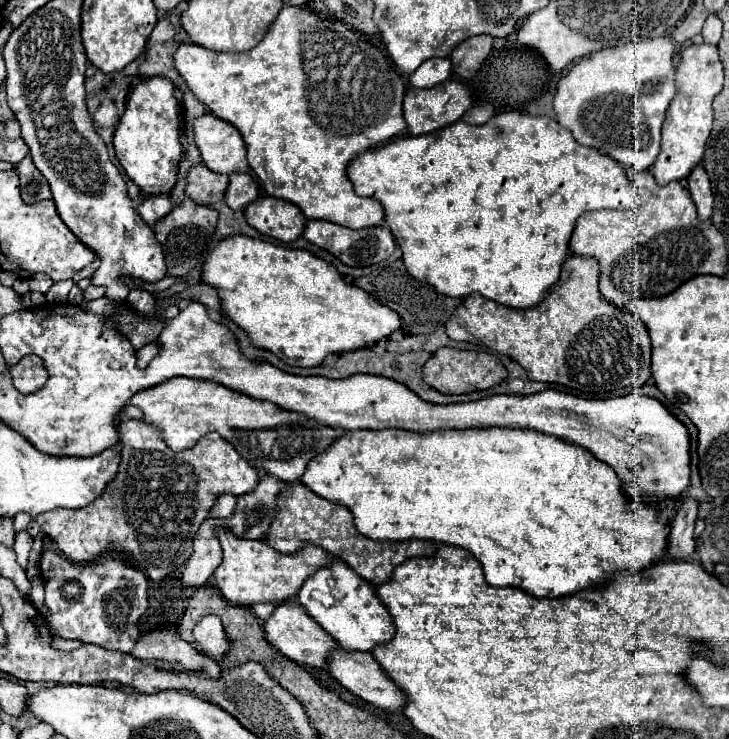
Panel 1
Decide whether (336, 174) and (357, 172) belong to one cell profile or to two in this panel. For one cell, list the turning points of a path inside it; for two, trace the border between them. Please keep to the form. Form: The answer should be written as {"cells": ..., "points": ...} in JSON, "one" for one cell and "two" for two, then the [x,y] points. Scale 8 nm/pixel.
{"cells":"two","points":[[370,197],[358,196],[354,192],[354,187],[351,185],[350,180],[348,180],[346,172],[348,164],[359,153],[371,148]]}

